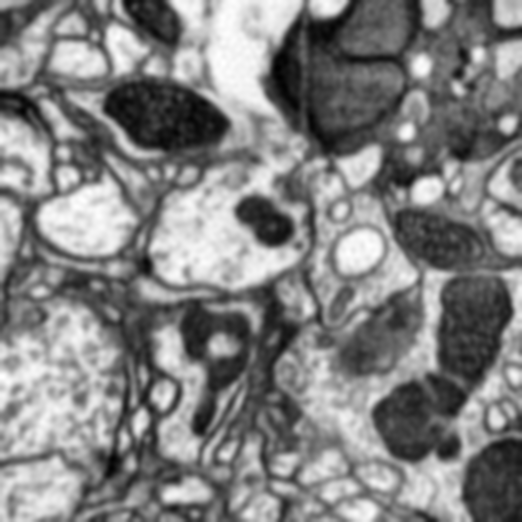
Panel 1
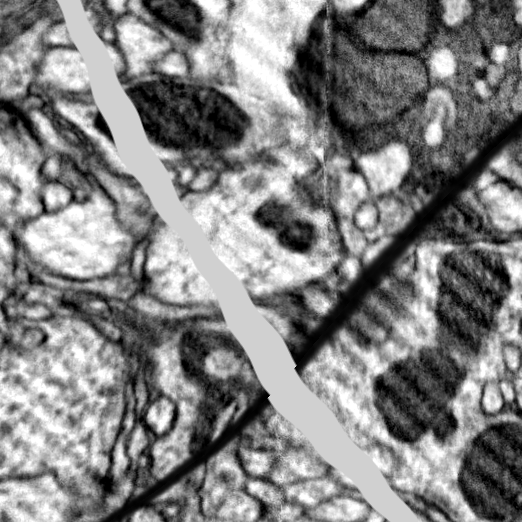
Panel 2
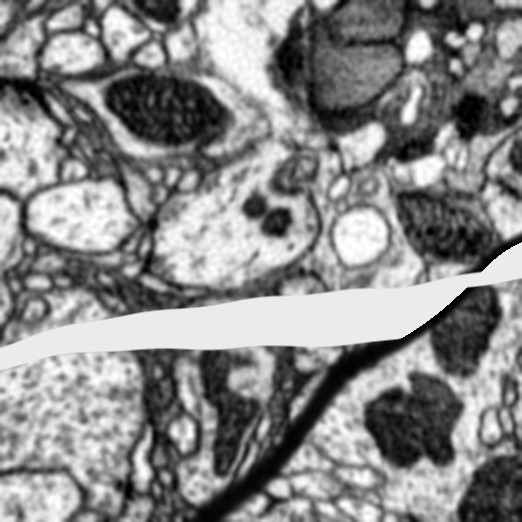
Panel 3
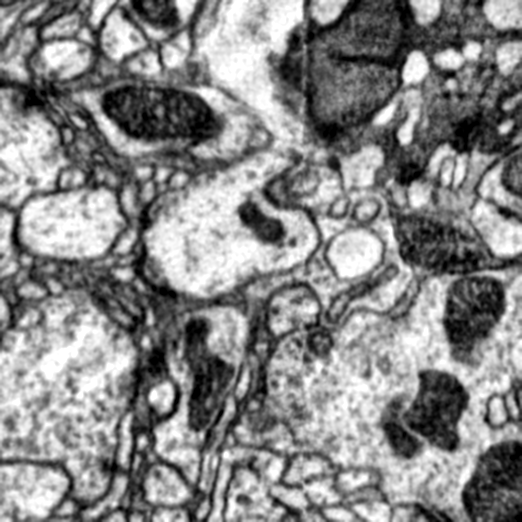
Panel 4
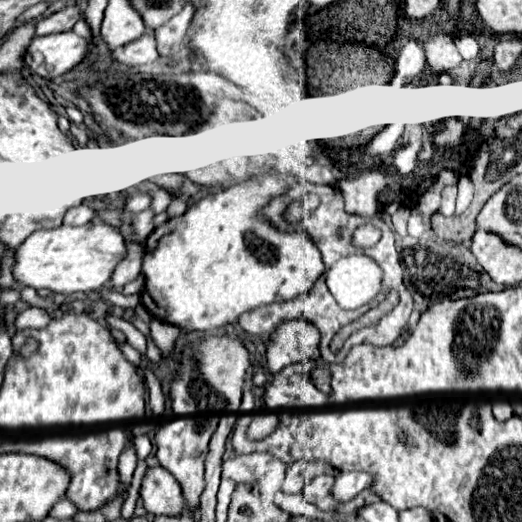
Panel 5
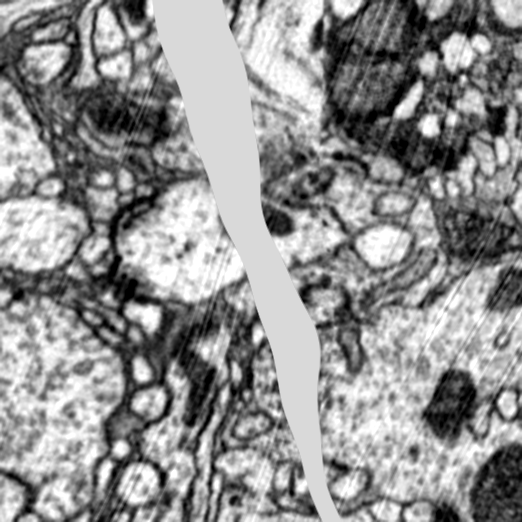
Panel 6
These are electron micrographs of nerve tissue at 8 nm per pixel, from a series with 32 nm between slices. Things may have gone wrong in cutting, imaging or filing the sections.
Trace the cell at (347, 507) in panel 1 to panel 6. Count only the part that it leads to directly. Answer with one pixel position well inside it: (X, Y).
(389, 513)

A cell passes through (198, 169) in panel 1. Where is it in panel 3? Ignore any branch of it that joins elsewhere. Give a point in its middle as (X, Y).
(190, 180)

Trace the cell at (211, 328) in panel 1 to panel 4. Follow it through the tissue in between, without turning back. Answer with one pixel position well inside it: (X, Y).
(204, 351)

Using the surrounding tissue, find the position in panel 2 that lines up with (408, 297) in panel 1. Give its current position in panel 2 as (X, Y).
(404, 268)

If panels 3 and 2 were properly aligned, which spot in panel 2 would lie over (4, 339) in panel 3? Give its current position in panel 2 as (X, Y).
(0, 364)

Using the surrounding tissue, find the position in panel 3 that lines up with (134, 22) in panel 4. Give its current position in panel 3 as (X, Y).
(136, 11)

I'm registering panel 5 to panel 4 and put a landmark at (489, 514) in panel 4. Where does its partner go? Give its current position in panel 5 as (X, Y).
(494, 520)

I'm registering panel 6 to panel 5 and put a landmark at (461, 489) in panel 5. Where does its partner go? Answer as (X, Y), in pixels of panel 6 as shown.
(460, 485)

